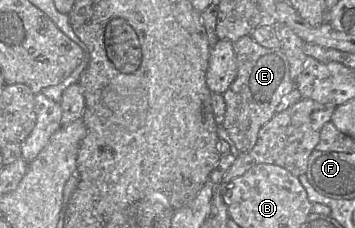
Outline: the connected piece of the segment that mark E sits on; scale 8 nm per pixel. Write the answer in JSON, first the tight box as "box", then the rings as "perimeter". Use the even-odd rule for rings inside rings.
{"box":[222,35,295,153],"perimeter":[[[250,35],[233,43],[238,75],[223,95],[226,104],[222,127],[227,131],[239,153],[250,151],[257,142],[259,130],[276,114],[282,97],[295,88],[290,77],[290,67],[281,49],[259,45]]]}

